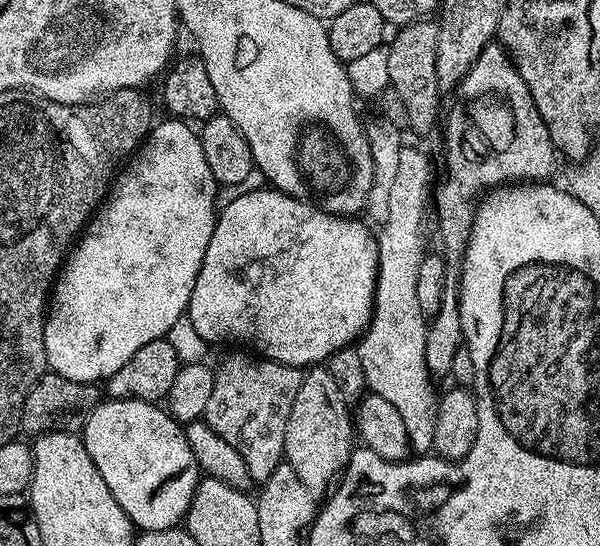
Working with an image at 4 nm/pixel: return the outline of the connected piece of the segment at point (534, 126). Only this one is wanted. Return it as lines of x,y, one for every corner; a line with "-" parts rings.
490,42
472,65
472,69
468,69
466,76
459,81
457,87
453,88
452,95
454,100
450,103
450,108
445,108
444,119
446,115
446,180
438,187
432,195
432,207
438,210
438,231
442,234
442,243
446,246
444,255
447,260
458,261
466,254
466,242
470,236
470,230
474,224
474,209
479,202
481,196
487,191
501,187
503,185
514,185
519,181
546,181
551,178
550,174
554,171
554,159
556,160
556,152
554,150
554,142
548,133
548,125
544,125
544,121
540,117
540,113
536,109
536,105
532,101
532,93
528,93
528,85
524,85
524,77
520,77
520,73
515,69
514,63
510,60
509,55
497,42

